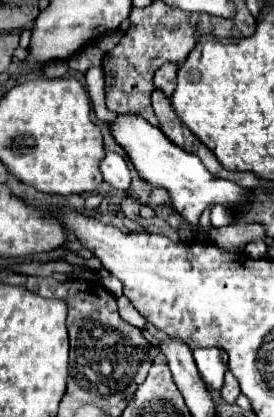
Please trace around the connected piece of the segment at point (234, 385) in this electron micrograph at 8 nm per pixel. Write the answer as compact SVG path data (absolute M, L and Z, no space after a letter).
M228 370L226 378L224 378L224 386L222 386L222 398L224 400L236 400L240 396L240 384L234 378L234 374Z

